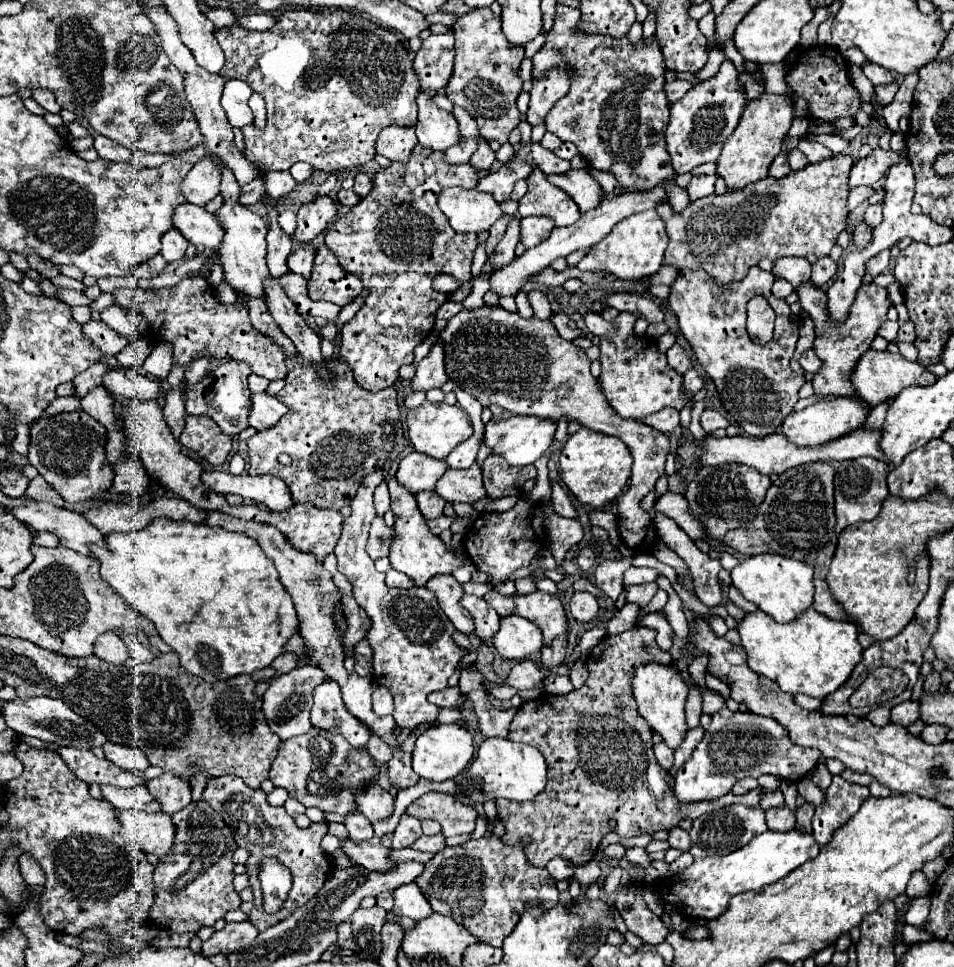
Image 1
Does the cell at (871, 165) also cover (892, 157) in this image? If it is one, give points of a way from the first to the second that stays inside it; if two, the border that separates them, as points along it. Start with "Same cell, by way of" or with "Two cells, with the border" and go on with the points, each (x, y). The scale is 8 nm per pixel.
Same cell, by way of (871, 168)

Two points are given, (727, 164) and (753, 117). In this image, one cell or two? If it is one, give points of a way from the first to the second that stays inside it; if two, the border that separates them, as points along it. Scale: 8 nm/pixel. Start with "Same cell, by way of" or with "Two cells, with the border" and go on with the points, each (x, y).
Same cell, by way of (732, 158)

